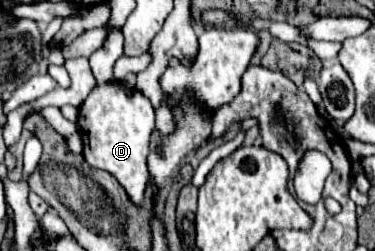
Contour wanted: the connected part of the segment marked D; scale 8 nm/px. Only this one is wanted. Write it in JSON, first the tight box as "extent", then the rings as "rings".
{"extent":[78,82,154,206],"rings":[[[106,82],[106,86],[96,86],[90,96],[82,102],[78,112],[78,130],[84,140],[84,158],[90,166],[110,172],[126,190],[134,206],[142,206],[146,184],[148,184],[148,144],[154,130],[154,106],[138,90],[126,94],[122,82]]]}

